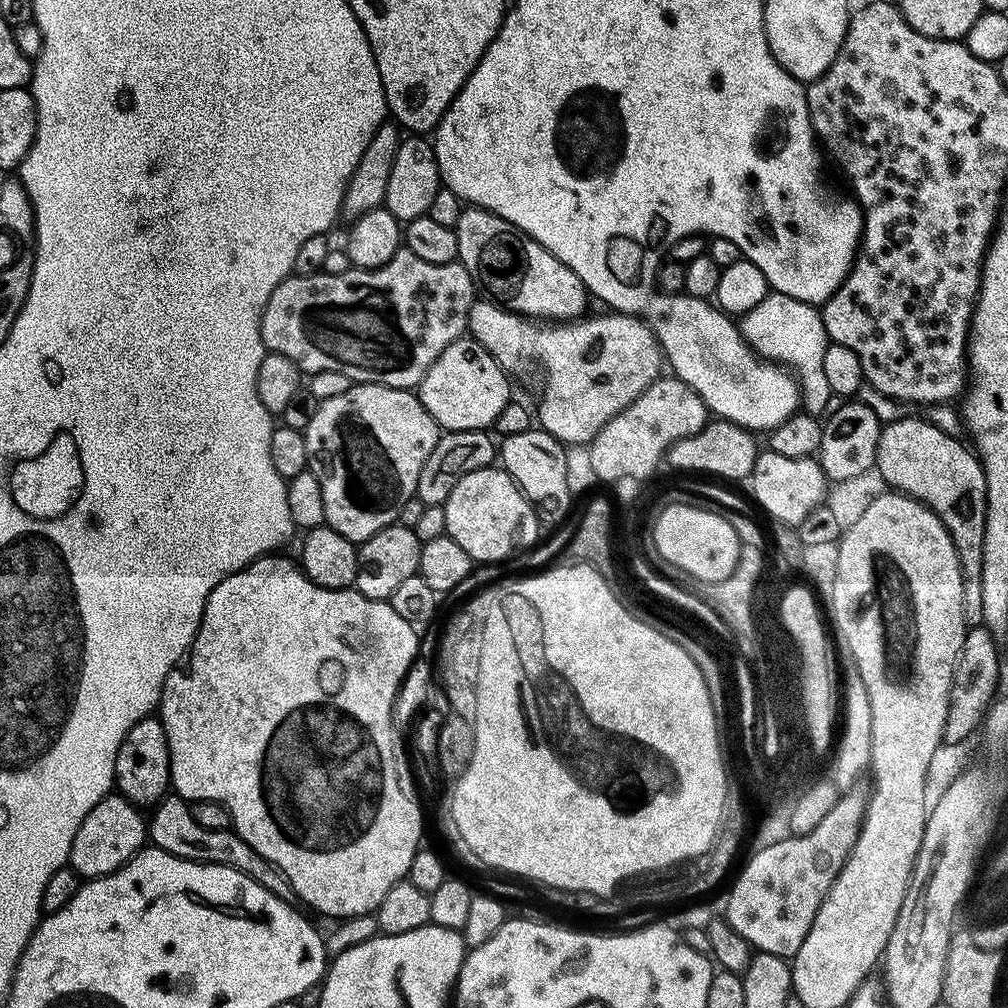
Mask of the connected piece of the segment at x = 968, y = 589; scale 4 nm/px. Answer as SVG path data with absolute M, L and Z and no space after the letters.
M905 414L901 420L887 421L880 429L878 438L878 450L876 451L875 471L885 480L889 489L903 492L906 496L913 496L914 499L925 504L929 510L936 515L946 526L950 538L956 547L956 553L960 559L960 569L964 575L964 611L968 614L979 613L982 606L982 542L986 530L986 510L988 499L986 498L986 478L984 467L980 464L979 455L967 443L960 441L951 432L938 430L926 418L920 420L912 414Z

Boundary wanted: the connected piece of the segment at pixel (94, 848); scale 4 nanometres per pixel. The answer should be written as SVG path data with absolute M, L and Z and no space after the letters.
M109 794L86 814L82 826L74 834L68 864L81 878L108 876L127 864L146 844L146 816L132 801L119 794Z

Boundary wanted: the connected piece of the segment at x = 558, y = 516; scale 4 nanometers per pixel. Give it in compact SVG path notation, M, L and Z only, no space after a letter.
M539 426L505 436L498 444L499 463L533 505L545 529L558 527L572 508L574 494L567 482L567 454L568 448Z

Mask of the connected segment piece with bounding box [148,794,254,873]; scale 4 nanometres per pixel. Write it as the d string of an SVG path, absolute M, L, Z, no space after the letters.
M175 794L165 795L153 809L153 816L148 820L148 836L151 843L166 850L175 857L186 858L187 861L198 861L205 864L230 865L241 872L251 873L254 853L246 842L233 829L207 829L194 820L187 801Z

